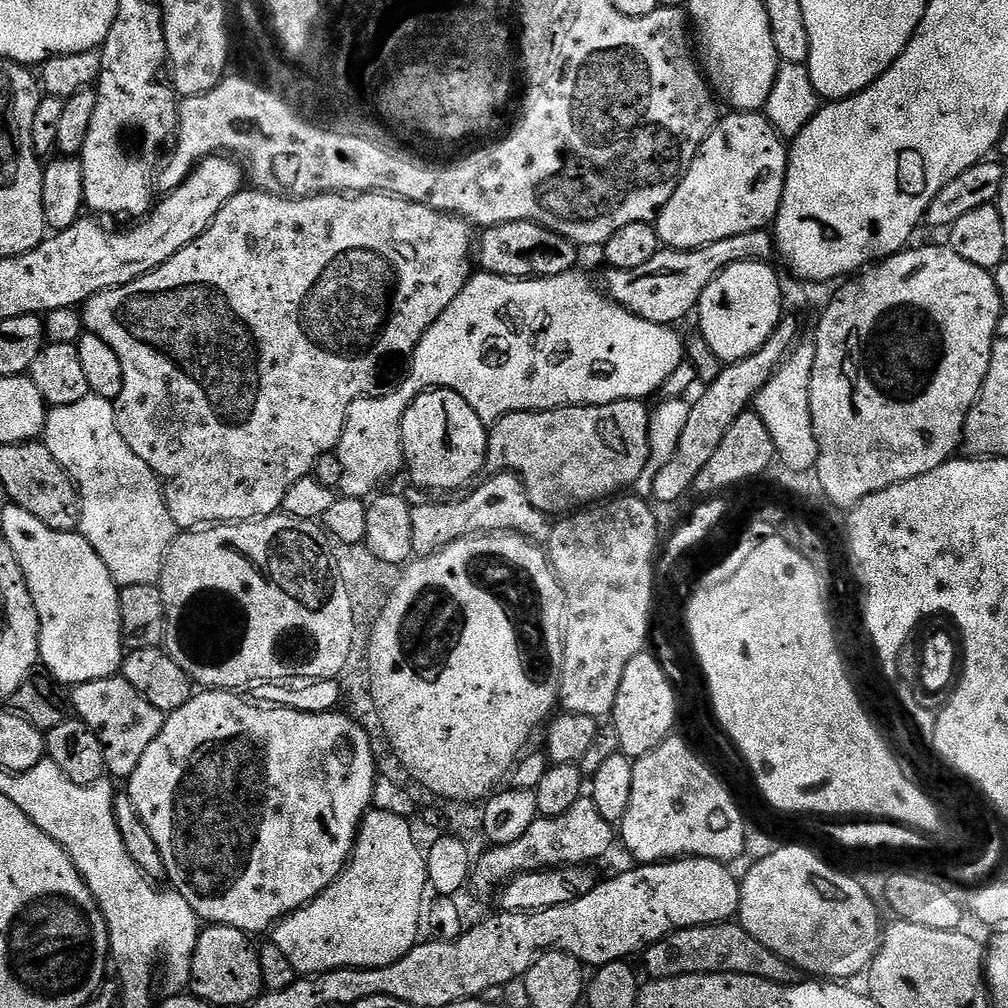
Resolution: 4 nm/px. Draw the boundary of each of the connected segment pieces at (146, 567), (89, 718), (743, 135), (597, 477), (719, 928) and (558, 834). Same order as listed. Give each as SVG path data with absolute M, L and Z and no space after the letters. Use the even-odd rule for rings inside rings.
M90 394L82 402L52 408L42 442L76 484L80 492L78 531L106 562L116 585L125 588L156 584L178 529L154 470L118 434L115 403ZM137 510L138 518L124 518L124 513L134 514Z
M122 674L98 678L94 682L75 685L71 689L70 708L75 715L94 730L98 742L102 742L102 758L106 758L107 775L120 782L127 781L134 774L138 762L142 762L142 754L150 747L150 742L158 738L166 716L158 710L158 706L150 706L130 682Z
M760 112L721 115L680 179L670 202L655 218L665 249L689 252L734 234L767 229L775 221L788 169L789 145Z
M623 400L613 404L603 404L602 406L586 406L581 404L578 408L555 408L549 412L511 412L509 416L504 416L501 420L491 425L488 433L488 453L484 459L485 469L489 473L515 472L523 480L526 486L526 494L530 502L538 510L542 510L549 518L560 518L565 514L571 514L585 506L595 505L597 502L607 501L625 490L631 489L636 483L636 479L642 474L642 470L648 461L648 418L650 408L643 400Z
M739 922L707 924L674 930L666 934L666 938L644 949L642 959L644 959L645 970L649 972L647 975L657 980L686 974L742 974L763 980L773 980L775 984L799 984L802 980L800 969L794 967L789 960L783 960L781 956L774 954L774 950L762 946L762 942L758 942L758 938L754 938L754 934L747 932Z
M581 798L563 814L557 816L537 815L536 820L530 826L530 830L526 830L526 834L522 838L518 838L518 842L489 847L487 849L489 852L484 852L481 856L479 853L472 866L470 884L471 887L476 887L476 892L480 896L488 896L492 891L493 895L501 885L521 872L538 872L546 868L561 866L591 865L593 863L591 860L602 859L611 850L612 843L617 843L617 840L617 829L610 822L606 822L606 818L602 818L602 814L598 814L598 806L594 806L592 799Z

